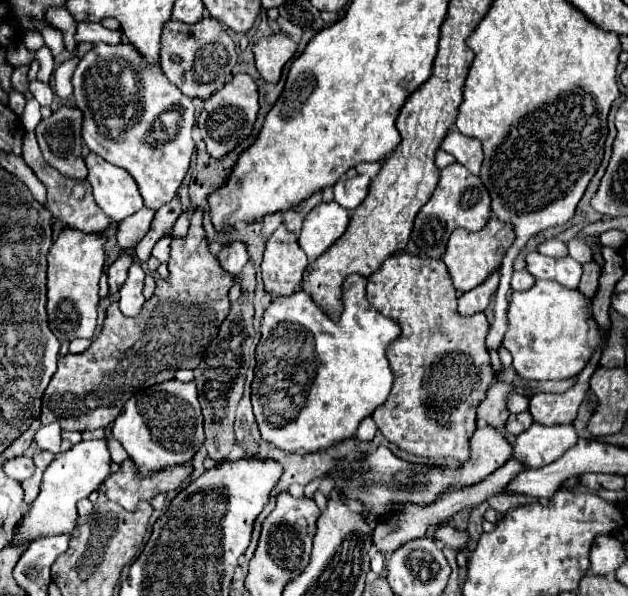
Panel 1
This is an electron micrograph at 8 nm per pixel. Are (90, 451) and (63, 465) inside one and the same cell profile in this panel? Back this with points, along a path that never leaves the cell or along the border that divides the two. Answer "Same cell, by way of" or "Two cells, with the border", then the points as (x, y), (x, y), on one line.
Same cell, by way of (81, 463)

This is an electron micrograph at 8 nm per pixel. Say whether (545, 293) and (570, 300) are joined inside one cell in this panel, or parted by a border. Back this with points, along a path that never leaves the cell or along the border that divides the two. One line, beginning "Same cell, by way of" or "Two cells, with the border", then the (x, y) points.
Same cell, by way of (556, 299)

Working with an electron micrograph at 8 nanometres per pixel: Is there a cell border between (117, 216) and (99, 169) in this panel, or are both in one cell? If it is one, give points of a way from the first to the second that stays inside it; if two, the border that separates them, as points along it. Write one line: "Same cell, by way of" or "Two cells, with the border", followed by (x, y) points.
Same cell, by way of (112, 193)

